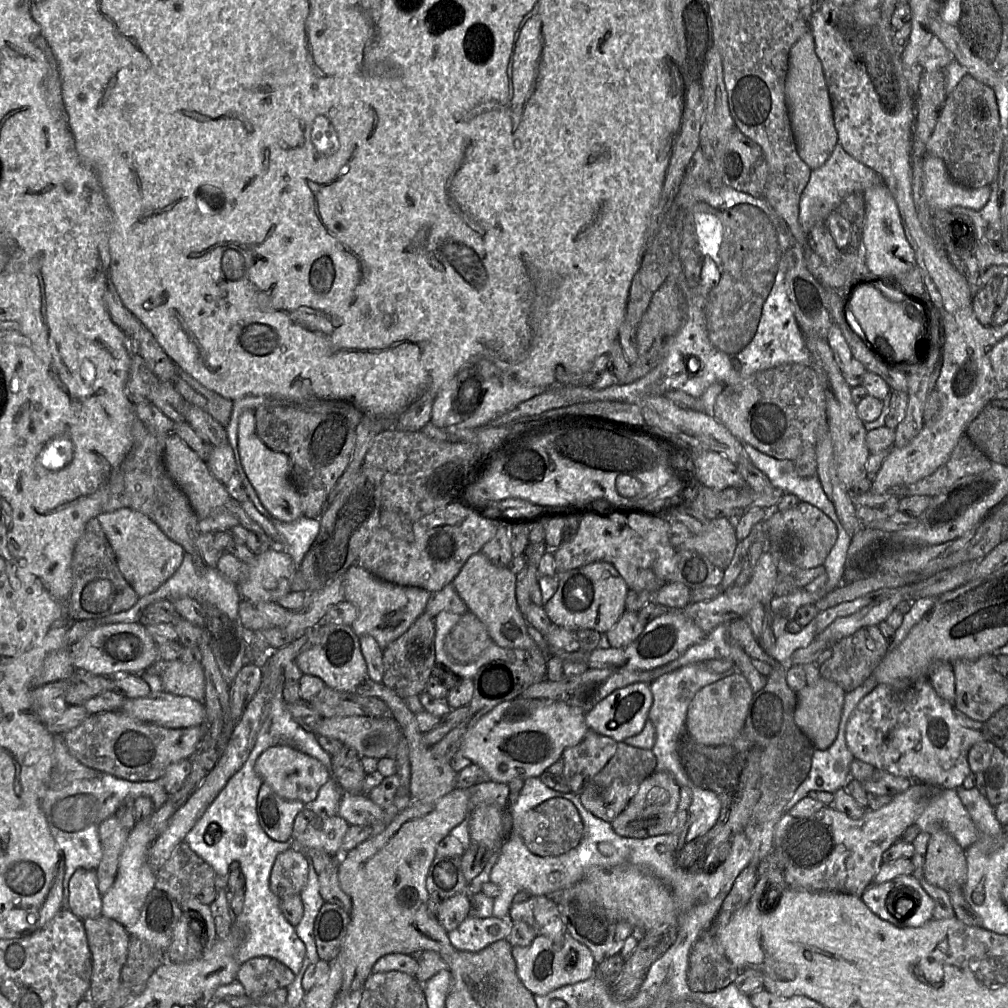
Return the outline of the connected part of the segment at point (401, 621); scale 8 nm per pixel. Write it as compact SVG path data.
M358 565L350 566L343 576L345 600L351 602L358 613L352 629L358 637L372 636L382 649L404 634L424 613L431 593L420 587L387 581Z

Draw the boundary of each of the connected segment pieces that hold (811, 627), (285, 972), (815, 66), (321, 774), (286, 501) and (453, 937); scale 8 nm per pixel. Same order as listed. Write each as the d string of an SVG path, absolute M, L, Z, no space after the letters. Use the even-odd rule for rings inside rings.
M815 618L797 633L784 631L776 638L775 645L769 655L777 662L791 665L790 659L794 651L808 646L816 638Z
M258 956L243 962L238 970L237 980L250 998L258 998L277 988L289 986L295 974L286 965L274 959Z
M810 29L801 36L789 52L785 99L798 154L811 170L817 169L833 152L838 143L838 134L834 125L822 63L815 52L814 37Z
M286 745L269 747L257 758L254 769L272 790L286 800L298 800L305 805L314 801L319 789L330 779L330 770L315 757Z
M245 410L239 417L238 447L244 470L262 504L271 515L283 522L293 522L302 516L299 493L290 478L290 461L286 454L269 449L256 433L255 411Z
M468 915L456 929L447 934L451 944L458 950L478 952L492 943L506 939L512 926L510 917L481 919Z

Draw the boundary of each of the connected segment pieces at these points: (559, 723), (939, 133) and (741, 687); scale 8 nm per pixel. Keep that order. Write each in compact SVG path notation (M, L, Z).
M518 696L483 715L463 737L460 752L480 766L493 782L539 777L561 759L563 751L583 740L589 729L585 712L564 702Z
M966 74L946 98L926 144L926 155L943 160L954 184L973 189L988 186L997 180L1003 144L999 108L993 88Z
M734 673L699 689L690 700L685 721L686 731L698 743L716 746L732 742L744 727L754 692L741 673Z

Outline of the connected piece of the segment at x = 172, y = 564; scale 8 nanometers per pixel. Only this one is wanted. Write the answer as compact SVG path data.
M129 507L102 512L97 519L117 559L121 573L139 597L156 591L179 568L185 551L148 516Z

